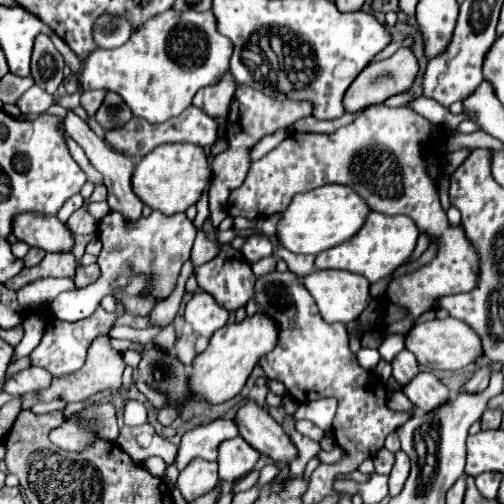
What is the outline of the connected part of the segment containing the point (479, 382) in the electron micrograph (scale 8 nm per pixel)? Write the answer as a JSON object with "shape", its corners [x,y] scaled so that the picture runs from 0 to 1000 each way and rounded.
{"shape":[[[952,730],[944,734],[944,742],[925,758],[917,762],[917,778],[929,778],[929,782],[944,782],[944,778],[960,778],[972,758],[972,730]]]}

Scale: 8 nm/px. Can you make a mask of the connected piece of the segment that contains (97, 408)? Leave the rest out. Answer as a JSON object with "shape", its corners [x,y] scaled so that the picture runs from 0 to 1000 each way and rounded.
{"shape":[[[187,802],[171,810],[163,821],[111,849],[99,861],[99,873],[123,893],[155,897],[159,889],[171,889],[190,865],[214,877],[230,877],[234,837],[222,802]]]}

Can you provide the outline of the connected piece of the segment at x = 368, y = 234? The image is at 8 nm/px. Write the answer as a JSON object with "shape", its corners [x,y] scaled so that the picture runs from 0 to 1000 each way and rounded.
{"shape":[[[734,421],[722,448],[714,452],[714,460],[706,460],[706,468],[698,468],[698,476],[671,484],[651,500],[635,500],[627,508],[623,528],[639,536],[651,532],[690,536],[702,544],[718,544],[730,560],[750,560],[754,552],[770,548],[778,536],[786,536],[813,512],[825,476],[829,476],[829,452],[825,444],[817,444],[810,429],[762,429],[750,421]]]}

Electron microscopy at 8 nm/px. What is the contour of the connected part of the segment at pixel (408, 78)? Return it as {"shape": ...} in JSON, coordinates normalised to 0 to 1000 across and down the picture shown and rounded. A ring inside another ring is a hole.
{"shape":[[[794,95],[774,115],[734,123],[714,143],[714,151],[706,151],[706,159],[690,171],[690,183],[683,187],[683,218],[690,226],[702,226],[710,218],[722,218],[730,210],[738,210],[738,206],[754,206],[782,187],[798,187],[798,183],[813,179],[813,171],[825,159],[825,147],[829,147],[829,119],[825,119],[825,111],[817,107],[813,95]]]}

